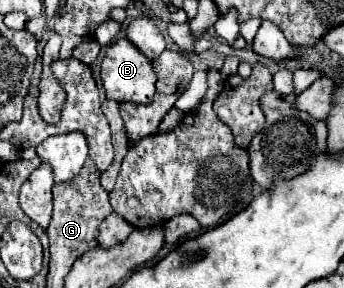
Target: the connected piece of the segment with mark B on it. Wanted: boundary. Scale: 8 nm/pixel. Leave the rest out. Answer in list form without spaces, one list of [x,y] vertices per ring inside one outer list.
[[[119,38],[107,48],[101,60],[101,78],[103,78],[103,88],[107,98],[115,102],[147,104],[155,94],[155,82],[157,82],[155,70],[151,62],[127,38]]]

